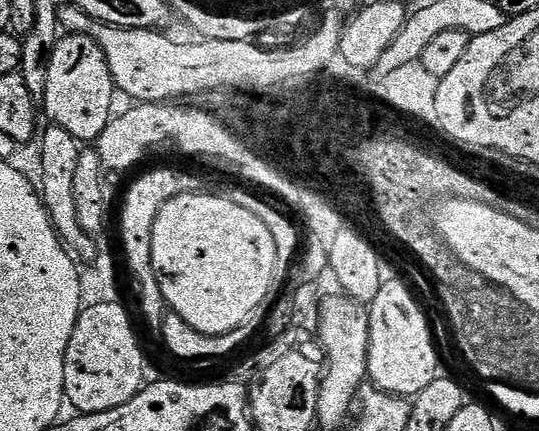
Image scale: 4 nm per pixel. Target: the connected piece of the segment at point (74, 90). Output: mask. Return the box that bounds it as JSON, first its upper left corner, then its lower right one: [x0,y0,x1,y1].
[43,34,115,144]

